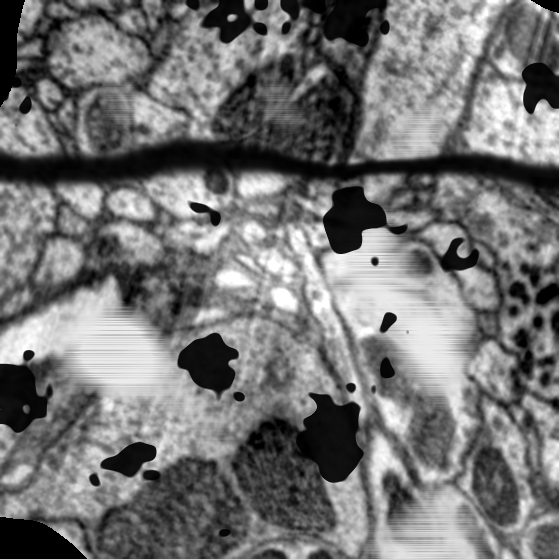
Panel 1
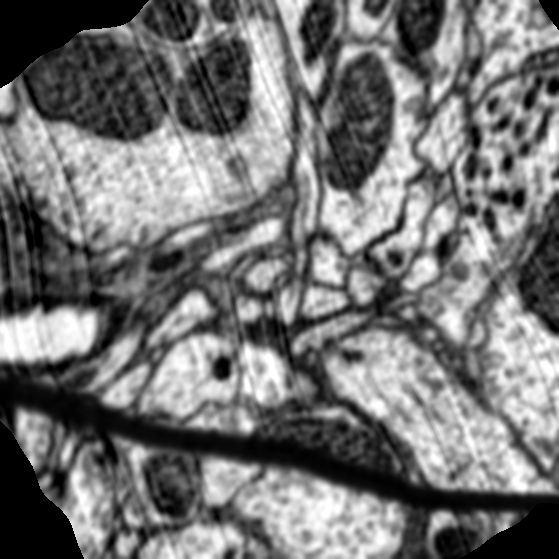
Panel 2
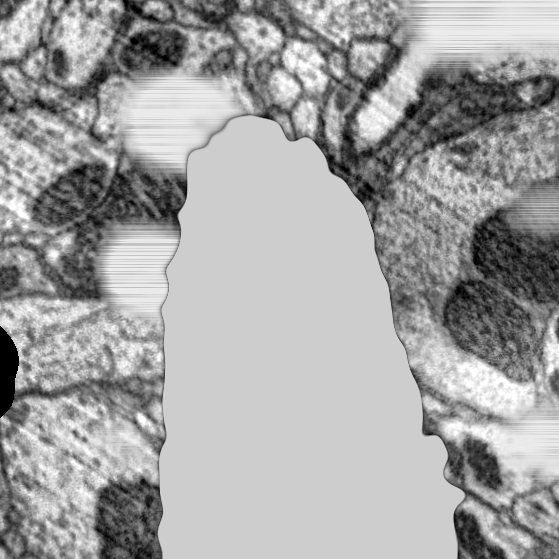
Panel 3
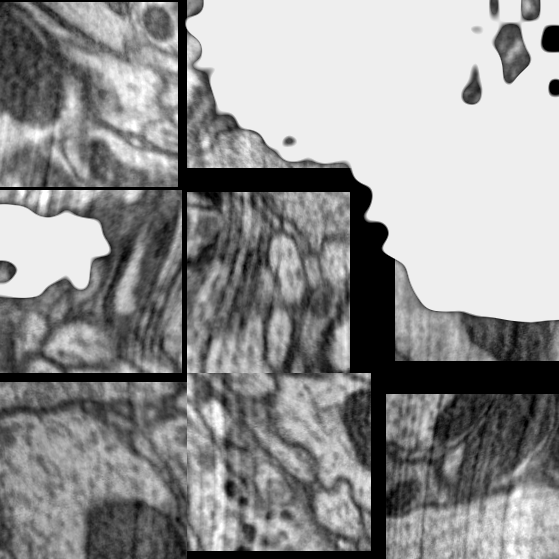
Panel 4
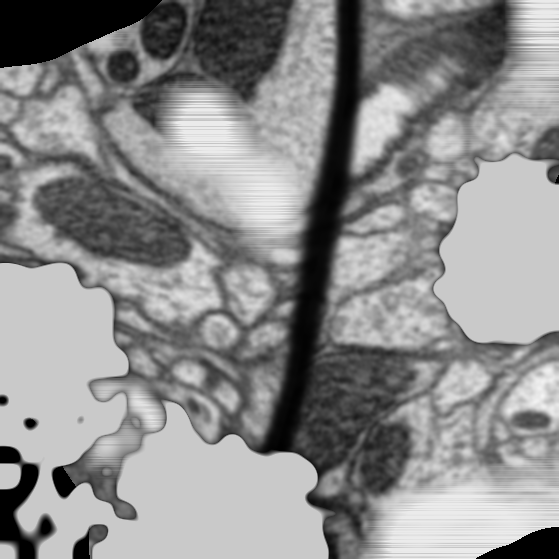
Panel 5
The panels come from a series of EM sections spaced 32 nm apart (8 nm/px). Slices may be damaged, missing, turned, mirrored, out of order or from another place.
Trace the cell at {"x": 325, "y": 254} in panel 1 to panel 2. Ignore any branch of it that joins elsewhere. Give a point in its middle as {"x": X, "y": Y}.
{"x": 327, "y": 263}

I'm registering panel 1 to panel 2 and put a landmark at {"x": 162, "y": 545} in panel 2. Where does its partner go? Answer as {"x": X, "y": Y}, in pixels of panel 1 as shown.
{"x": 81, "y": 77}

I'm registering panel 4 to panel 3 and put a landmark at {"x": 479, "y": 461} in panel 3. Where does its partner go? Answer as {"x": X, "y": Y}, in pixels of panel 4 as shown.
{"x": 100, "y": 90}

